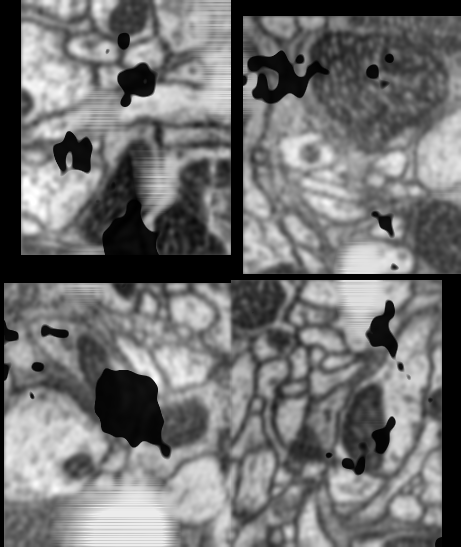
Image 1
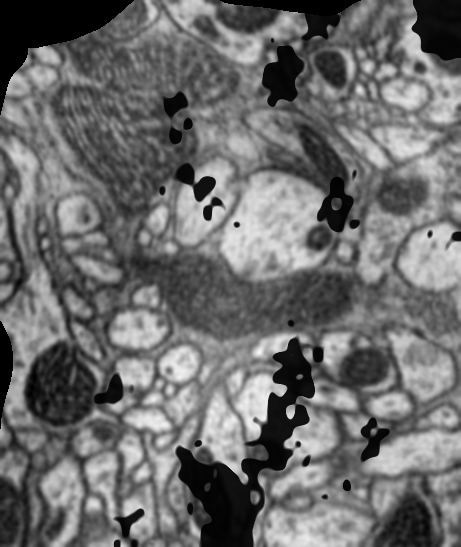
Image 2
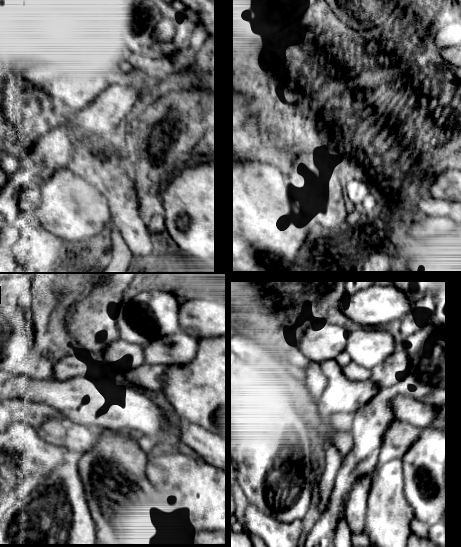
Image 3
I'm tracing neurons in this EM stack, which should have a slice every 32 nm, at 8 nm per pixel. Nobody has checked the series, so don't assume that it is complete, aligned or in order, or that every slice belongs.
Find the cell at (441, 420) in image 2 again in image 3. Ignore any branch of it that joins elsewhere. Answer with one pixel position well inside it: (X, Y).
(70, 366)

